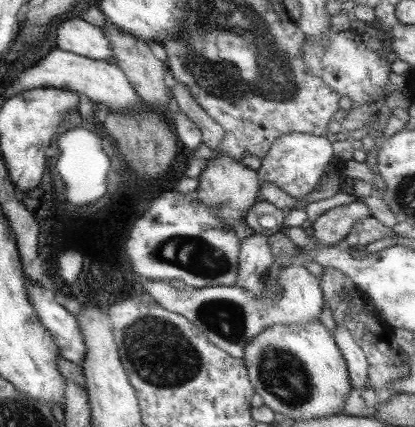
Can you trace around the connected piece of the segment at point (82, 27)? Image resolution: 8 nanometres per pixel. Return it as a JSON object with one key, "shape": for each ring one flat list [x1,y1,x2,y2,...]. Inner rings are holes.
{"shape":[[80,17,69,18,58,22,56,47,94,60,108,59,112,50,102,30]]}

